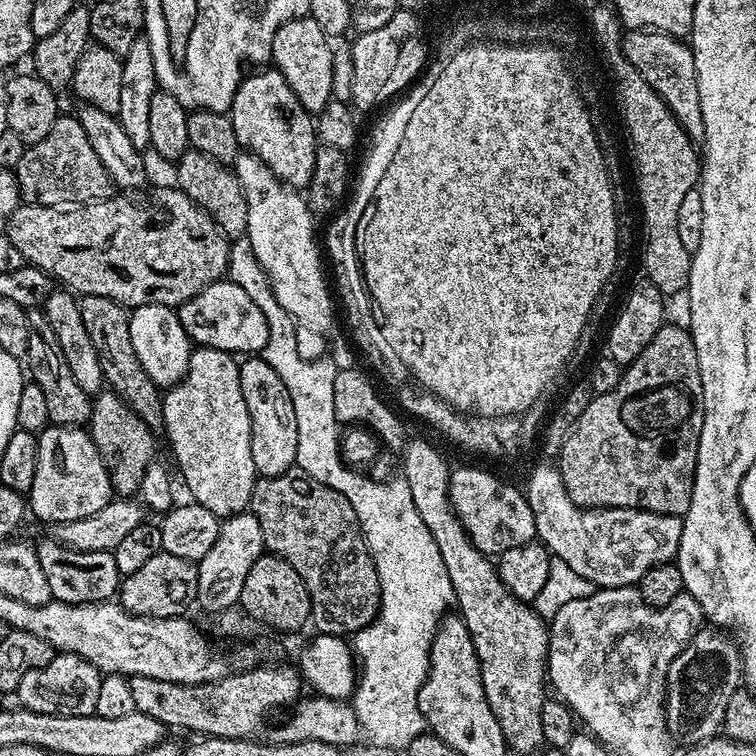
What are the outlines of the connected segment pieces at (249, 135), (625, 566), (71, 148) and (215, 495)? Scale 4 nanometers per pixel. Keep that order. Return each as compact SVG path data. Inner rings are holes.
M268 66L263 70L253 72L256 72L253 76L245 75L241 79L238 90L232 99L230 115L234 134L238 138L241 149L251 152L263 164L270 166L272 173L283 184L297 190L307 189L310 174L314 172L314 158L318 147L317 125L310 113L302 106L302 102L298 102L298 98L294 98L294 90L290 90L290 86L286 86L286 78L282 78L282 74L275 66Z
M548 464L538 465L529 474L526 495L534 514L536 540L543 544L555 559L566 562L570 570L582 574L586 582L594 582L597 588L636 586L652 567L676 559L684 525L681 517L663 512L641 512L638 508L579 508L574 502L570 502L570 494L566 494L559 467L552 465L551 468Z
M57 115L50 134L42 142L25 147L22 162L14 171L20 195L30 204L51 208L90 204L93 200L106 200L114 192L106 166L98 162L98 154L94 154L94 146L90 146L90 138L86 138L86 130L82 130L75 115Z
M193 347L188 373L167 389L162 399L162 432L168 435L189 497L221 518L245 511L252 503L258 473L254 454L250 454L250 412L242 398L237 357L217 348Z

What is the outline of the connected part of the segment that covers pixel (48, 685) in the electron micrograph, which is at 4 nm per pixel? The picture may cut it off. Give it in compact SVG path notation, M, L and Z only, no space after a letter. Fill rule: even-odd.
M60 652L46 666L30 670L16 688L23 707L38 714L62 714L63 716L94 716L98 706L98 686L102 673L86 658L78 654Z

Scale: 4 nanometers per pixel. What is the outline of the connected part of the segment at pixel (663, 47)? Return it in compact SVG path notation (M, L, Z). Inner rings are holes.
M628 28L623 33L624 57L634 70L668 103L674 118L693 141L704 139L702 110L698 102L698 82L691 47L683 39L669 36L667 32L654 32L647 28Z

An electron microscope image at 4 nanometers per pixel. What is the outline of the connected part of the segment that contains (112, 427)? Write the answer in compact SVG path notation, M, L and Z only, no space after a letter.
M101 390L95 393L92 400L92 413L86 425L86 431L91 436L92 441L96 444L98 454L102 458L102 462L108 471L108 477L112 483L113 493L120 498L132 498L139 493L140 483L146 474L146 470L152 463L156 452L156 440L153 429L146 426L146 422L142 422L142 418L138 418L138 414L134 414L134 410L121 396L116 395L111 390Z

